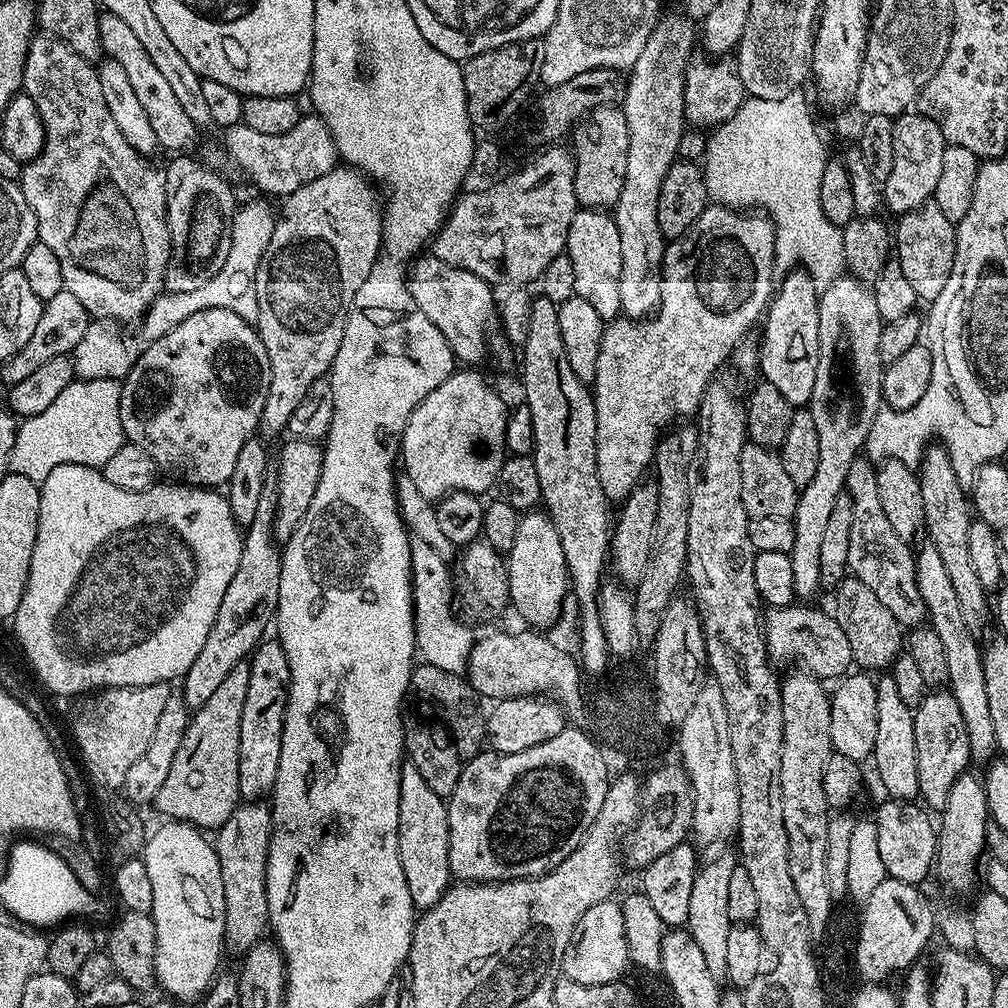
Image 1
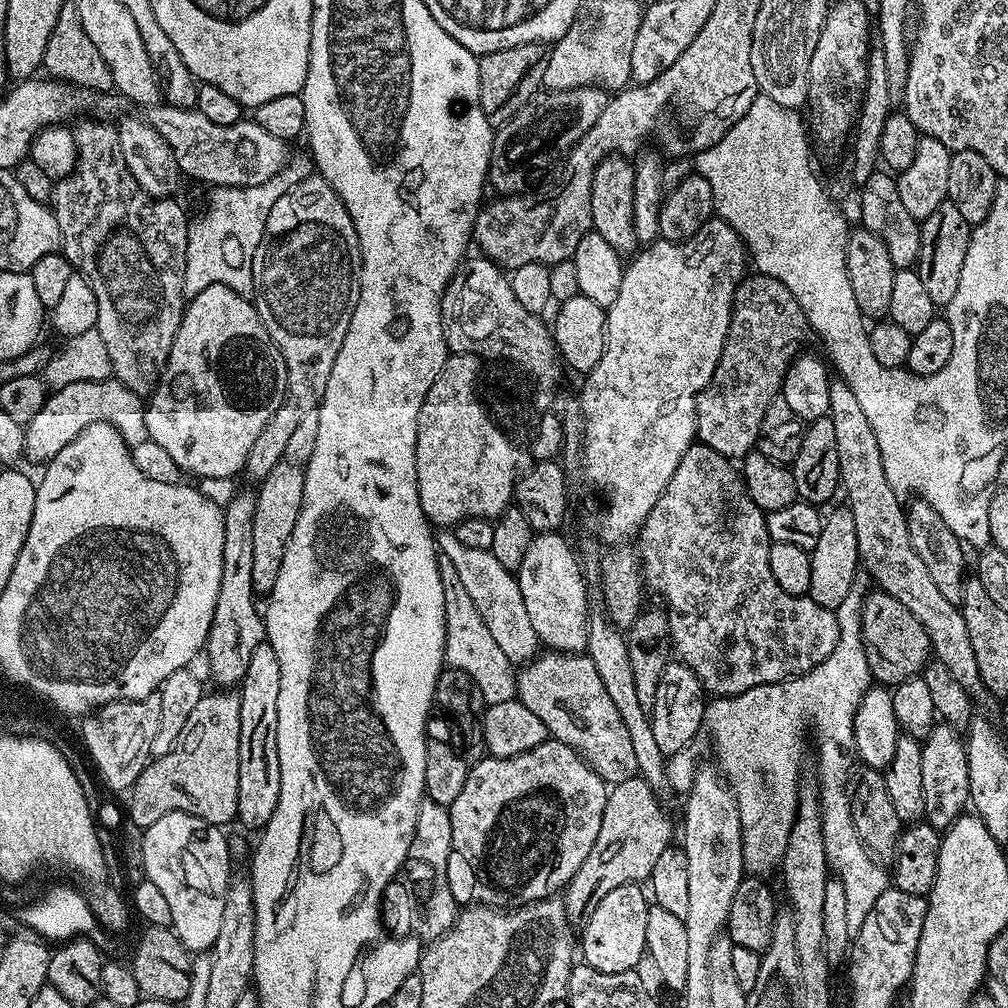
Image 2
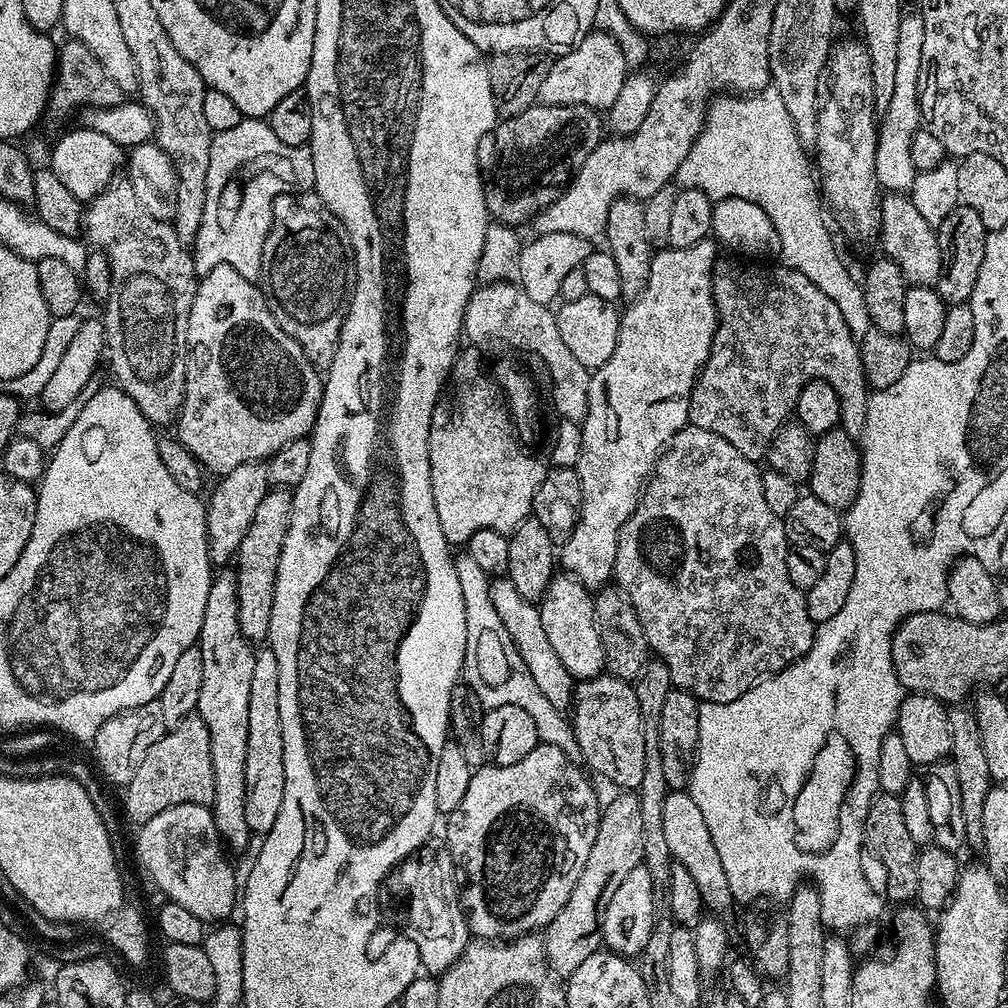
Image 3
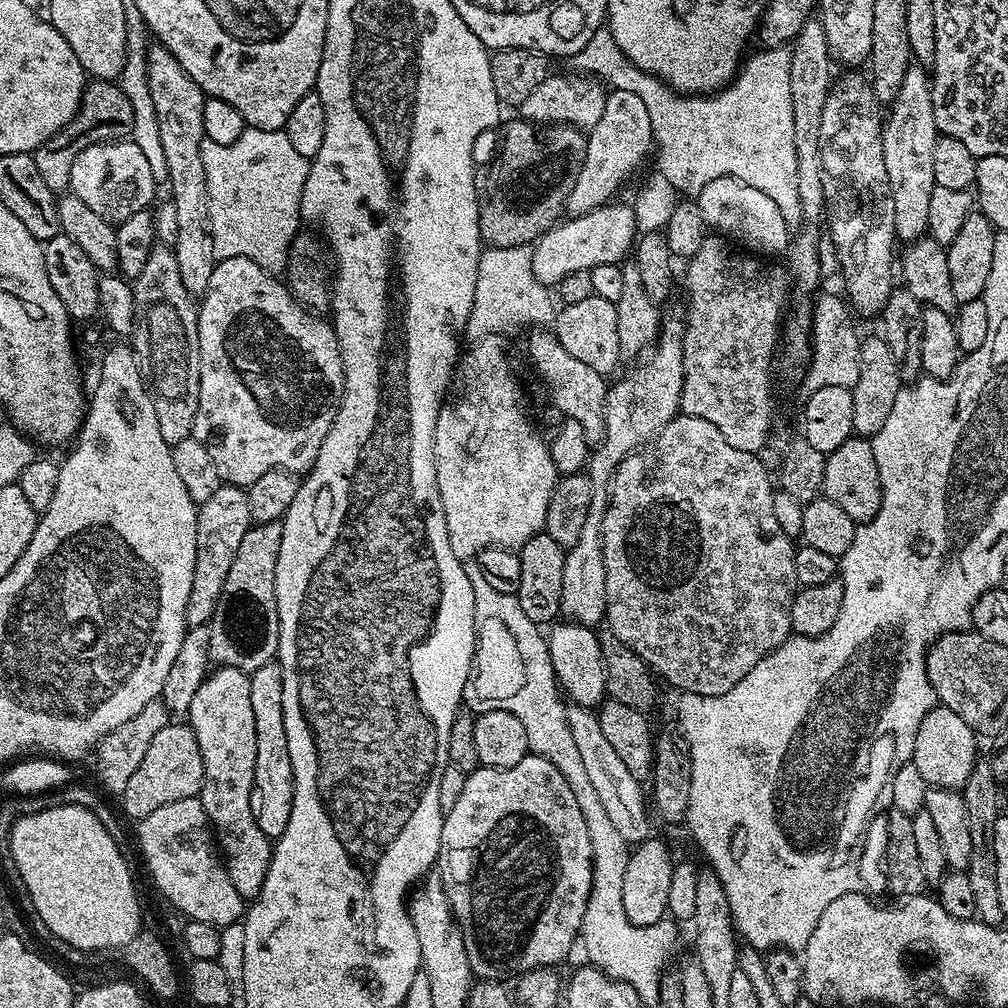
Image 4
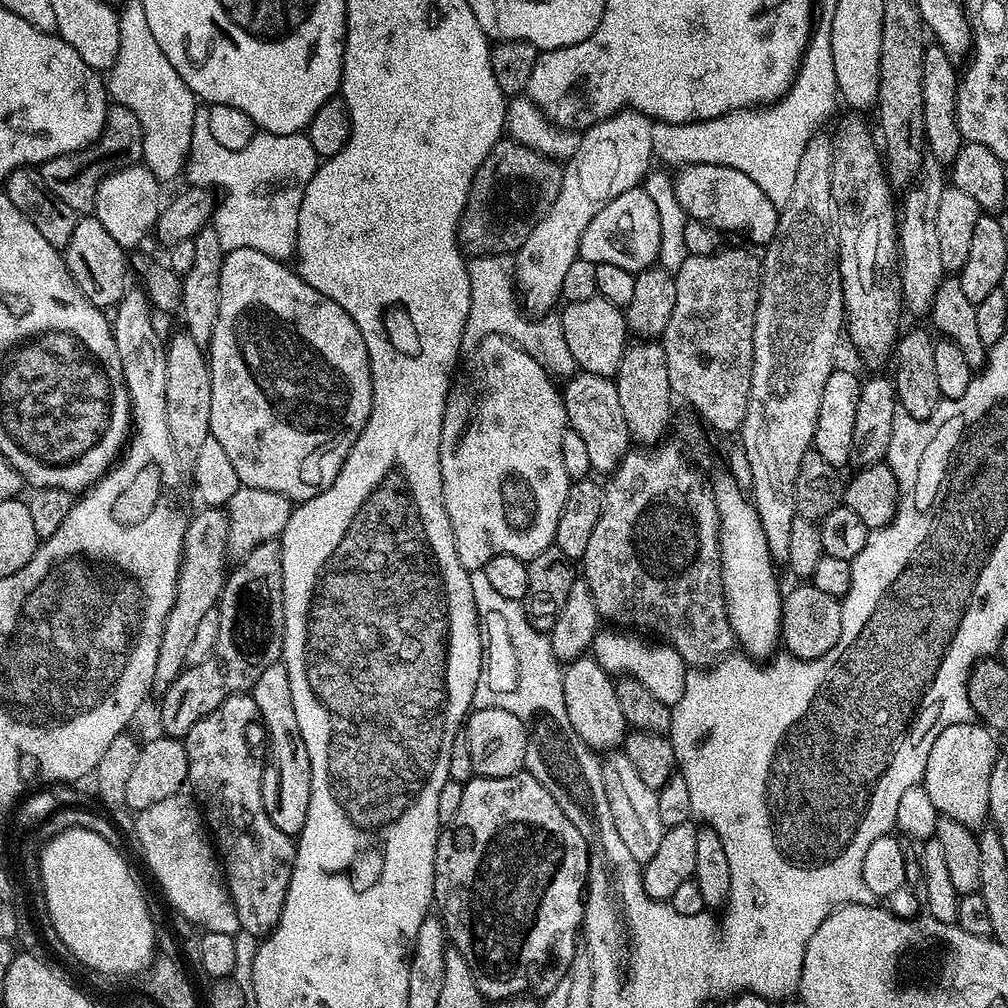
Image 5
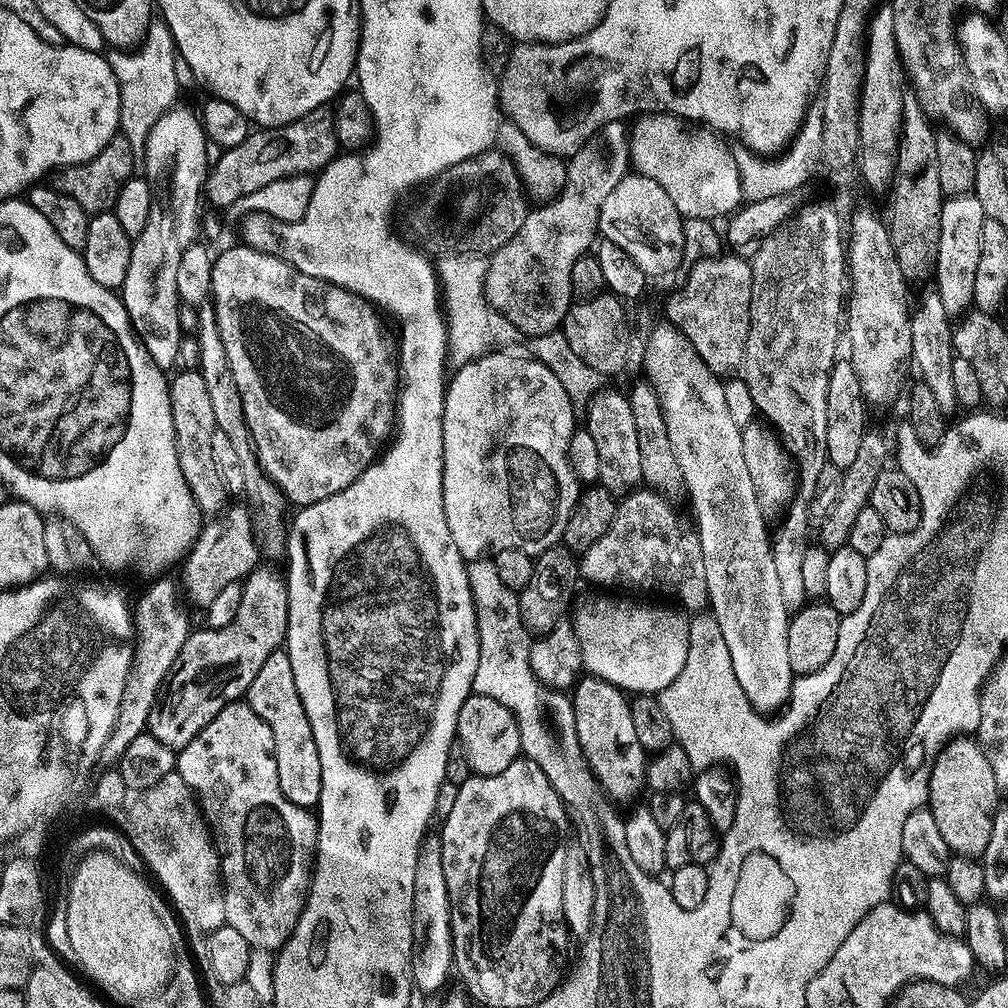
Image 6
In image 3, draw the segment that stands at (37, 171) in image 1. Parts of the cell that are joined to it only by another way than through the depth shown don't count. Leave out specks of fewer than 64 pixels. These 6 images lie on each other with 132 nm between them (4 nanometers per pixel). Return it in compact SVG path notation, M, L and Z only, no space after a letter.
M113 183L98 193L83 213L83 227L88 230L87 243L93 249L103 250L110 261L110 287L104 308L104 343L107 363L112 363L115 383L125 394L134 398L138 410L149 424L171 425L180 415L186 390L186 366L188 343L186 330L190 318L190 306L194 306L194 294L198 291L198 273L193 253L178 238L175 227L169 221L154 218L138 200L138 194L127 183Z

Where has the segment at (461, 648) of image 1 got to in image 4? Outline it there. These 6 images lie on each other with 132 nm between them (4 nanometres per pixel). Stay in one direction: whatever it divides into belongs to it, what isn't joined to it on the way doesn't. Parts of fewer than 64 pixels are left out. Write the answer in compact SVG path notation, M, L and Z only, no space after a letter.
M475 562L465 563L464 569L466 578L470 578L470 590L474 590L476 656L472 660L470 683L464 689L463 707L470 709L473 714L494 710L506 710L514 714L514 718L526 726L529 753L546 757L554 762L554 766L558 766L558 770L562 770L562 778L566 778L582 810L593 850L592 892L585 906L582 927L587 963L593 968L601 968L610 978L634 986L645 1006L655 1005L660 993L660 980L676 952L677 925L671 919L661 918L650 926L639 928L626 918L622 906L622 878L624 864L630 855L630 845L624 841L622 834L618 834L606 809L602 807L574 737L570 735L570 722L566 722L566 700L556 682L545 633L541 625L526 618L526 610L522 610L515 596L502 594L494 590L494 586L488 585Z

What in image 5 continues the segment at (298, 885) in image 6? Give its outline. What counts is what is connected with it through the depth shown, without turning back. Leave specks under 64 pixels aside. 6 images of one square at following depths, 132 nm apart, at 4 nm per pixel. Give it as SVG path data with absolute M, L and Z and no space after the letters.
M252 695L228 696L222 702L222 706L218 706L218 710L194 722L188 735L183 737L184 749L188 755L188 784L196 796L202 792L204 796L212 796L212 792L220 792L220 788L224 788L224 780L232 784L232 780L256 780L256 776L264 776L266 760L252 760L252 756L248 756L248 744L244 744L244 728L248 728L248 720L253 723L257 723L258 720L256 703Z

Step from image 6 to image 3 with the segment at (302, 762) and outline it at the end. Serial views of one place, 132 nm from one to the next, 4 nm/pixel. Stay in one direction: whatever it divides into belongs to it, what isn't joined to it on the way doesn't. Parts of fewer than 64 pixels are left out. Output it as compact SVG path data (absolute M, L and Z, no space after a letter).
M271 647L261 648L256 652L250 677L250 734L246 738L246 826L252 834L272 829L286 794L282 718L278 714L278 658L274 658Z

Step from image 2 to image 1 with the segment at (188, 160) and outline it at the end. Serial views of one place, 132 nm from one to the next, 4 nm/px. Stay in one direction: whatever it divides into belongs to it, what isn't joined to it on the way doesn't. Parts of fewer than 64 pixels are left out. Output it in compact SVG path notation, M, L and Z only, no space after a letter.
M315 114L301 115L294 130L286 130L286 134L258 134L258 130L250 130L243 122L223 129L224 148L236 168L256 188L269 192L272 196L283 198L289 196L298 186L306 186L306 182L314 182L314 178L322 178L330 169L337 167L338 157L332 135L328 128Z

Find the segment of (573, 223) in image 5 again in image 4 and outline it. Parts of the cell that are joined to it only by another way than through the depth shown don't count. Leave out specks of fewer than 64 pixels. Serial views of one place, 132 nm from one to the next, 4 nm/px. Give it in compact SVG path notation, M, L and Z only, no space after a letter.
M617 88L608 92L606 110L602 110L602 118L598 126L587 133L586 162L582 162L582 170L578 170L578 182L574 182L574 190L570 190L566 212L569 217L584 216L595 208L603 208L613 199L612 196L632 175L636 167L649 158L654 148L652 139L652 123L650 110L646 110L642 98L638 94L630 94L630 90Z

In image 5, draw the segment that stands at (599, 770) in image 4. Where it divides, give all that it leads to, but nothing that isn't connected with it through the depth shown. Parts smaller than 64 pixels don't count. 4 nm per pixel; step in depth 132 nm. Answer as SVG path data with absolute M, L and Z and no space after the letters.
M623 750L609 751L603 757L600 769L606 802L610 806L610 818L614 818L614 827L617 828L622 843L630 849L630 858L634 858L637 865L649 864L655 856L660 855L666 835L662 817L658 815L657 789L646 786L646 782L638 778L630 758L626 758Z

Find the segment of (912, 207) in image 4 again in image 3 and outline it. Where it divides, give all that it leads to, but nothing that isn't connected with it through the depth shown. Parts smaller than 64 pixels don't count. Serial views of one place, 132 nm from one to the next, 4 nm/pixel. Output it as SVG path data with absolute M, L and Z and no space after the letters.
M904 14L898 26L898 58L895 59L894 91L890 106L879 117L876 134L874 166L881 189L888 194L911 193L916 177L914 158L910 158L910 146L916 132L921 131L920 86L922 83L922 45L926 30L919 14Z

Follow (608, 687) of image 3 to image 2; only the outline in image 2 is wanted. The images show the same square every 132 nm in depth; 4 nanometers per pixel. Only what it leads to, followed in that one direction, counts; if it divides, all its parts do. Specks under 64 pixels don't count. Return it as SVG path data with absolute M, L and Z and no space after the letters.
M551 650L537 655L519 669L516 694L526 710L532 711L542 726L546 726L549 737L575 750L605 784L613 786L638 776L638 757L634 754L626 722L622 722L622 714L618 714L588 655Z

